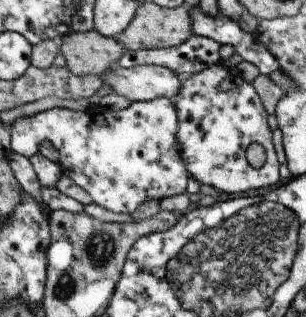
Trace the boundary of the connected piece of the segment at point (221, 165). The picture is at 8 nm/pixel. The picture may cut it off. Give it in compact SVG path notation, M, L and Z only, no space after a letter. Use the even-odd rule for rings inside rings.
M211 65L198 73L181 78L182 86L172 98L178 116L176 139L180 146L180 155L185 163L187 172L201 184L213 186L227 194L243 194L249 190L269 188L280 182L280 162L272 141L272 131L267 124L268 112L252 83L245 81L241 74L223 65ZM251 142L265 146L267 162L260 169L253 168L245 158L245 153Z

